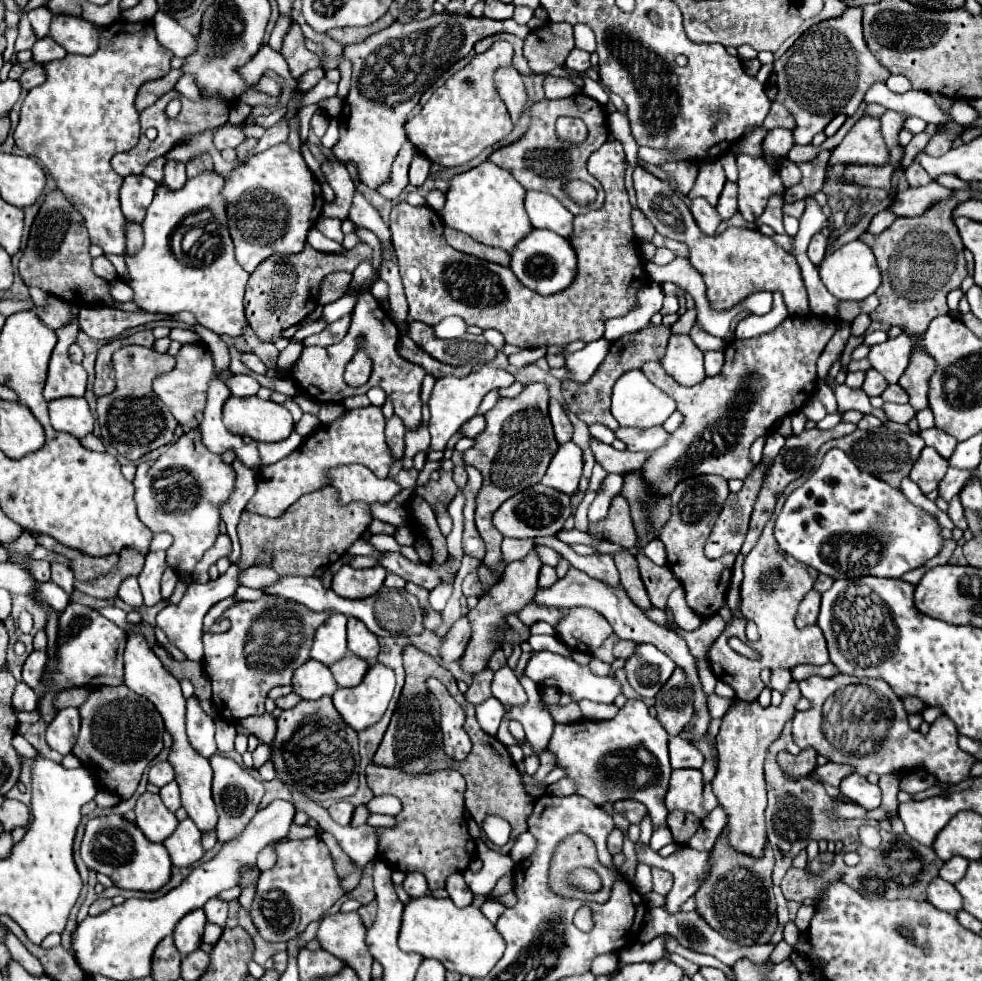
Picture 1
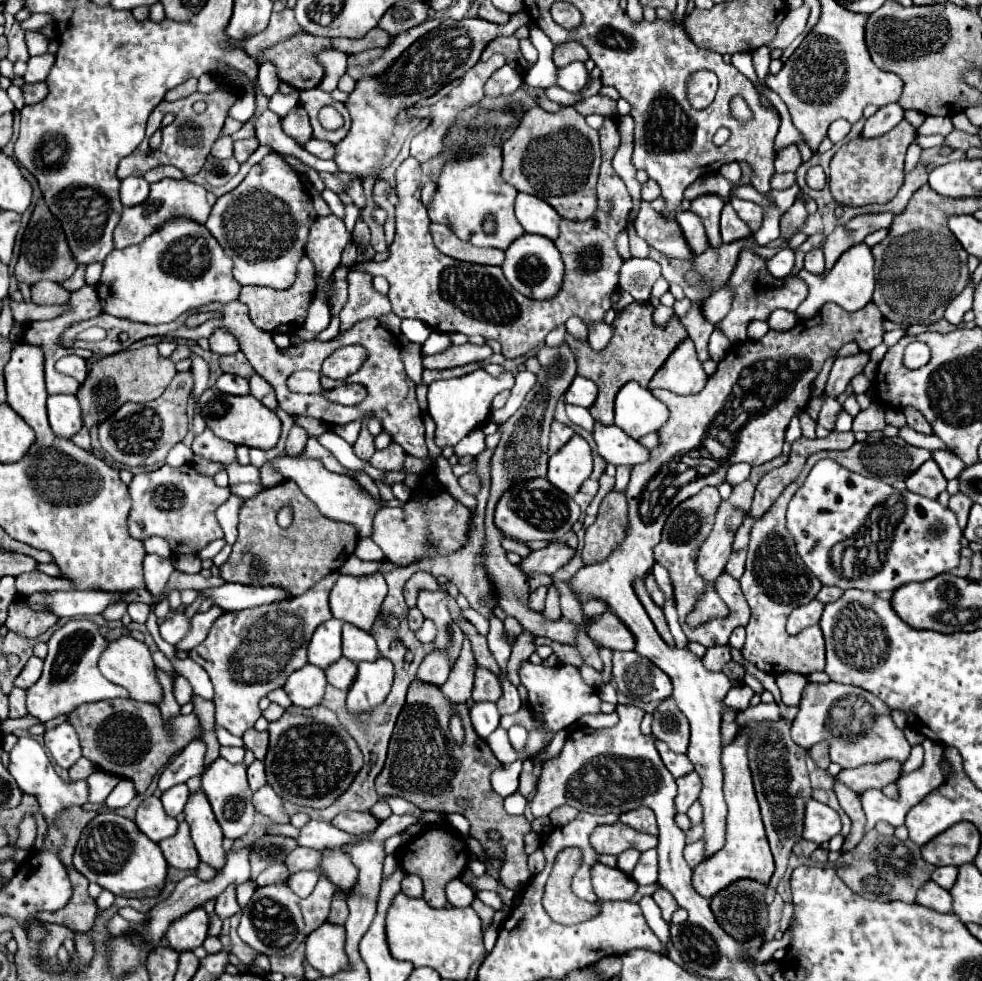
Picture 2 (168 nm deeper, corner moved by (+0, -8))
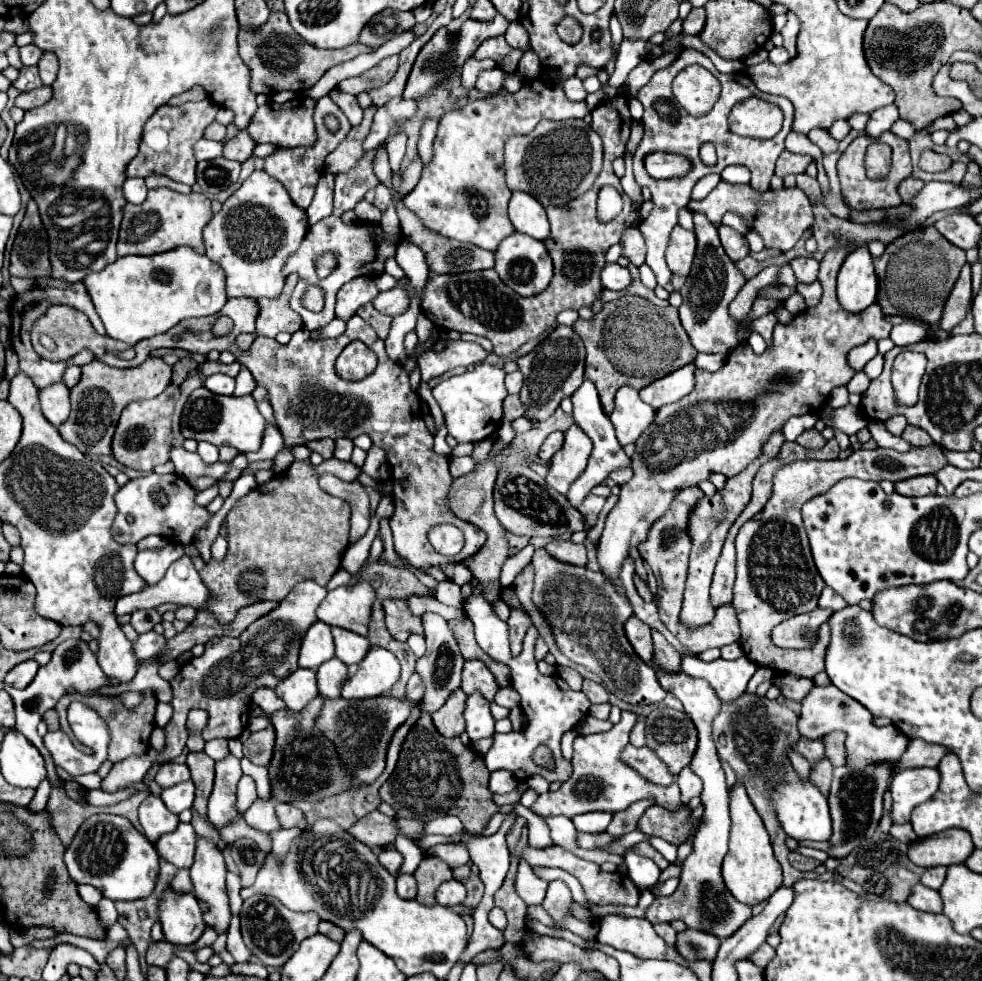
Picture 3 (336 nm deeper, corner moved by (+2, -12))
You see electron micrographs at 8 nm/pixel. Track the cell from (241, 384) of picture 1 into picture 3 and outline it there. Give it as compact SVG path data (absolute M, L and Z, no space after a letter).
M212 374L204 380L204 386L214 394L232 394L234 392L234 378L226 374Z

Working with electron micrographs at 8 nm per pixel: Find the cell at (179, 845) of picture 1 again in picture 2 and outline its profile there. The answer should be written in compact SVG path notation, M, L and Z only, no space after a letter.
M182 822L178 826L178 832L162 842L158 842L158 846L162 848L162 854L166 856L166 862L174 868L180 870L196 870L200 864L200 856L192 844L190 838L190 828L186 826L186 822Z

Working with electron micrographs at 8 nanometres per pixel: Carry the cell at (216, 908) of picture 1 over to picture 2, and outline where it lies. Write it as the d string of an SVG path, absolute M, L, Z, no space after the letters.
M230 886L230 890L224 890L218 898L216 898L216 906L214 906L214 914L220 920L226 920L230 916L234 916L240 910L238 902L236 902L236 892L234 886Z

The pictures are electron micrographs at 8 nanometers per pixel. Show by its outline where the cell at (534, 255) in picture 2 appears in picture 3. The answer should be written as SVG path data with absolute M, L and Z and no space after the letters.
M514 232L512 236L508 236L500 242L494 256L496 256L494 270L498 272L500 280L506 286L510 286L514 292L518 292L520 296L534 296L534 294L548 288L552 274L554 274L554 268L552 268L550 254L540 240L534 240L534 238L528 238L526 234Z

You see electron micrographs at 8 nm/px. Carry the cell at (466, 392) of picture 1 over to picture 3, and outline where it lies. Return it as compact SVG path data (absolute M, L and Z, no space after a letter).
M478 364L474 370L464 372L460 376L452 376L444 382L440 382L432 394L444 414L444 422L448 428L448 434L454 436L458 442L480 442L488 436L492 436L500 422L502 422L502 402L508 396L504 386L504 370L490 366L490 364Z

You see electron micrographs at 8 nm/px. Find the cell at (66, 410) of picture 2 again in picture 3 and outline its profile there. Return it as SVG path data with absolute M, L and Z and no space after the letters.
M54 382L52 386L46 386L38 392L40 396L40 404L42 404L42 412L46 416L46 420L52 426L60 426L68 414L70 414L70 402L68 402L68 388L64 382Z

